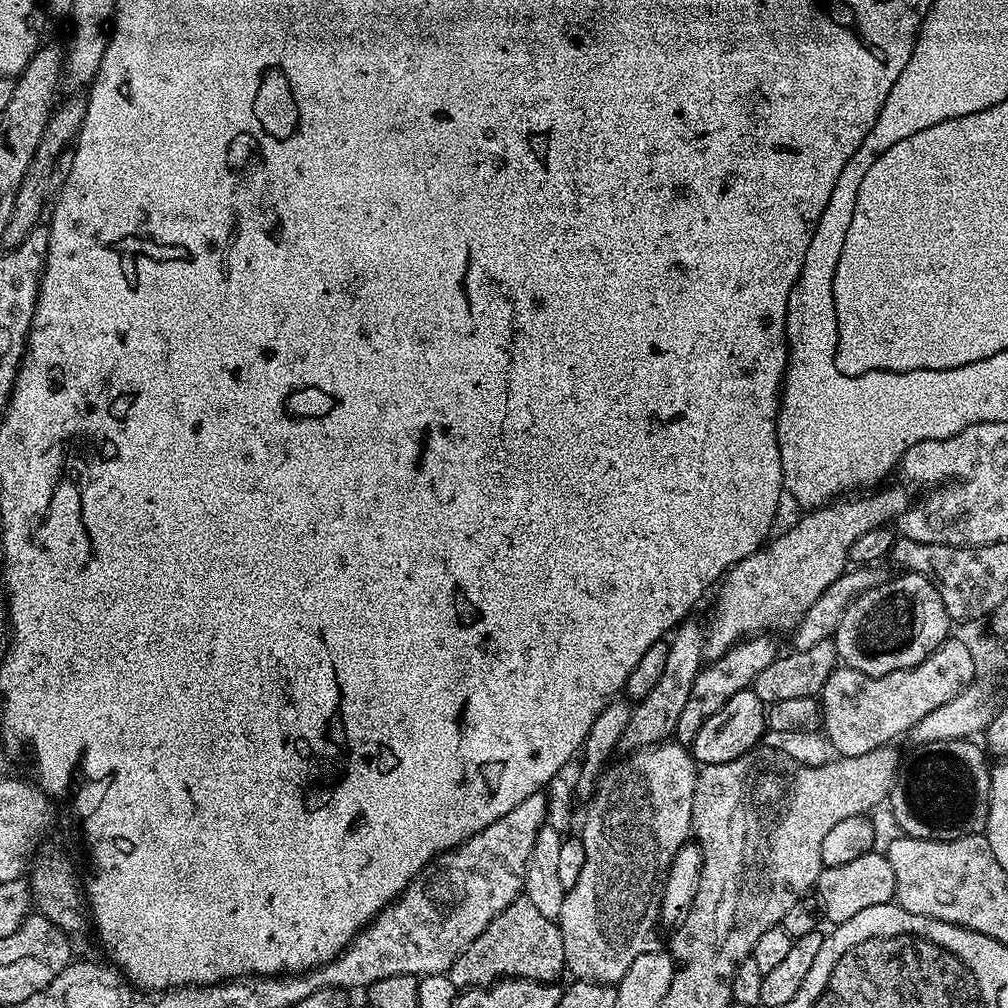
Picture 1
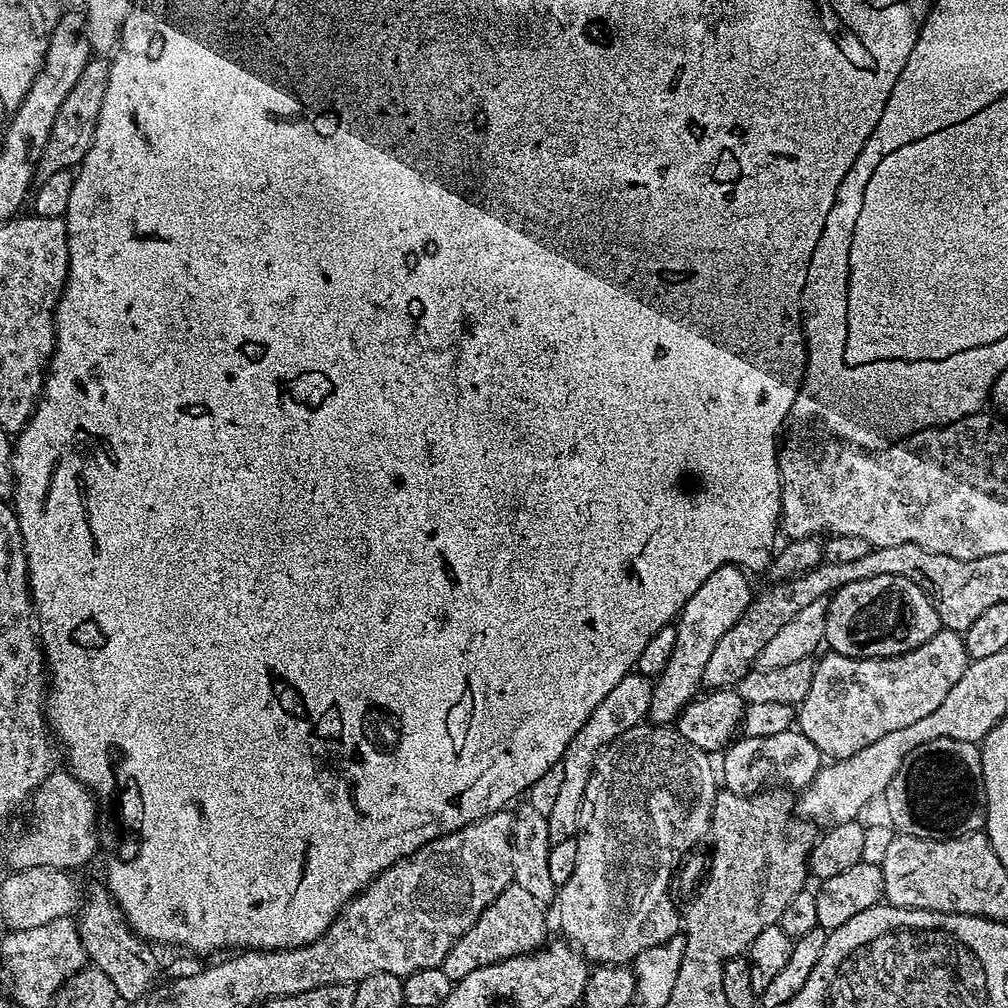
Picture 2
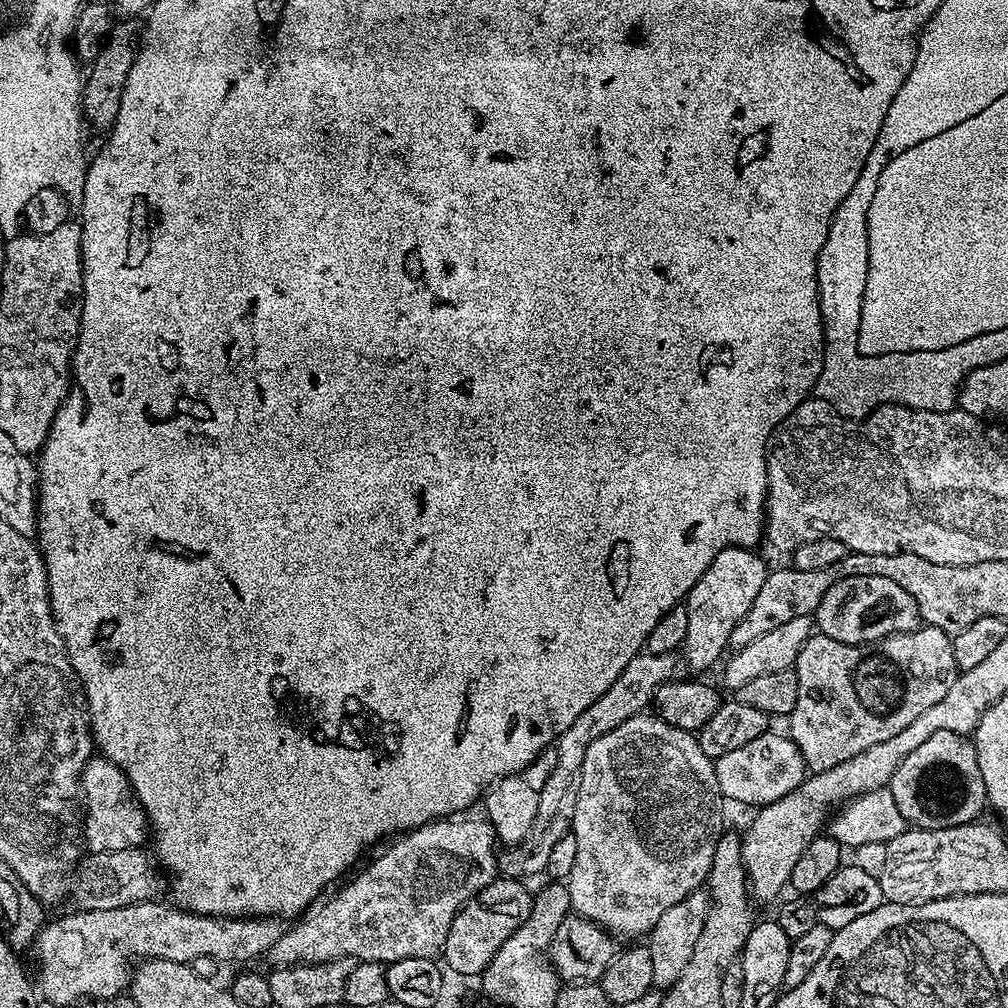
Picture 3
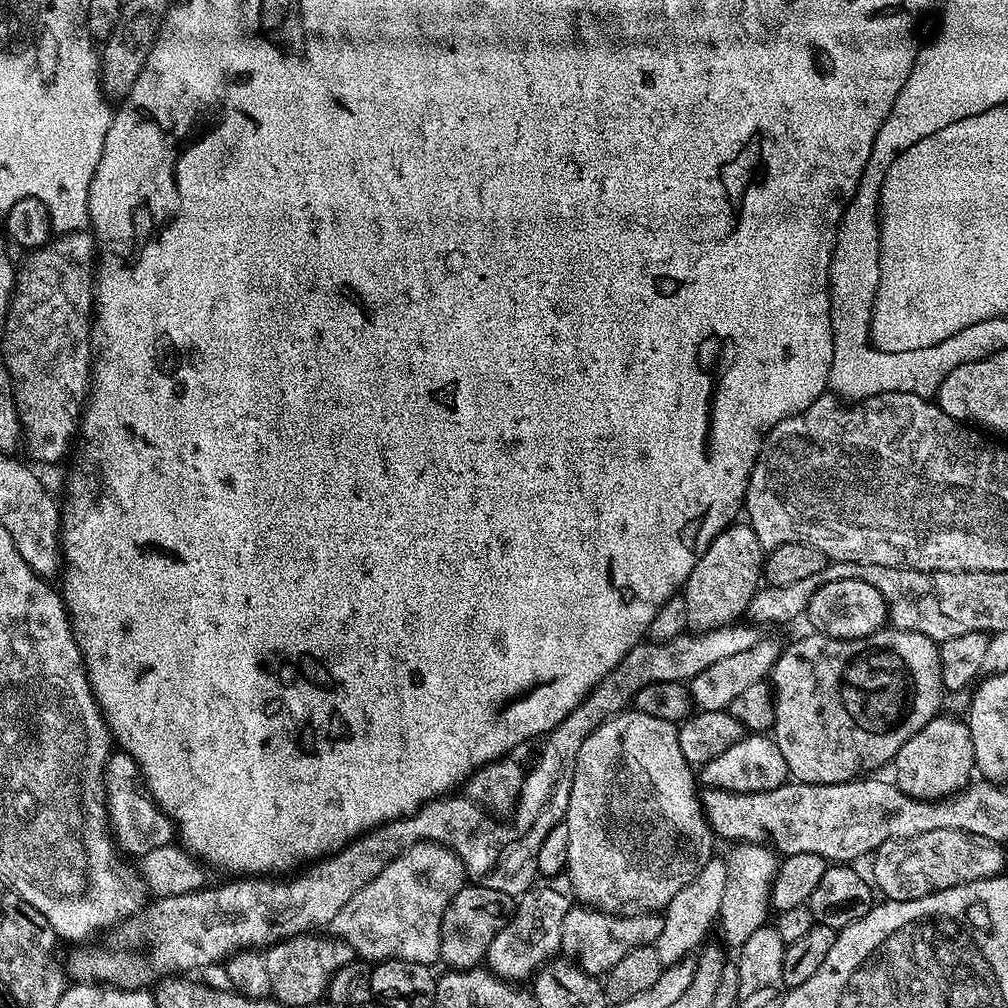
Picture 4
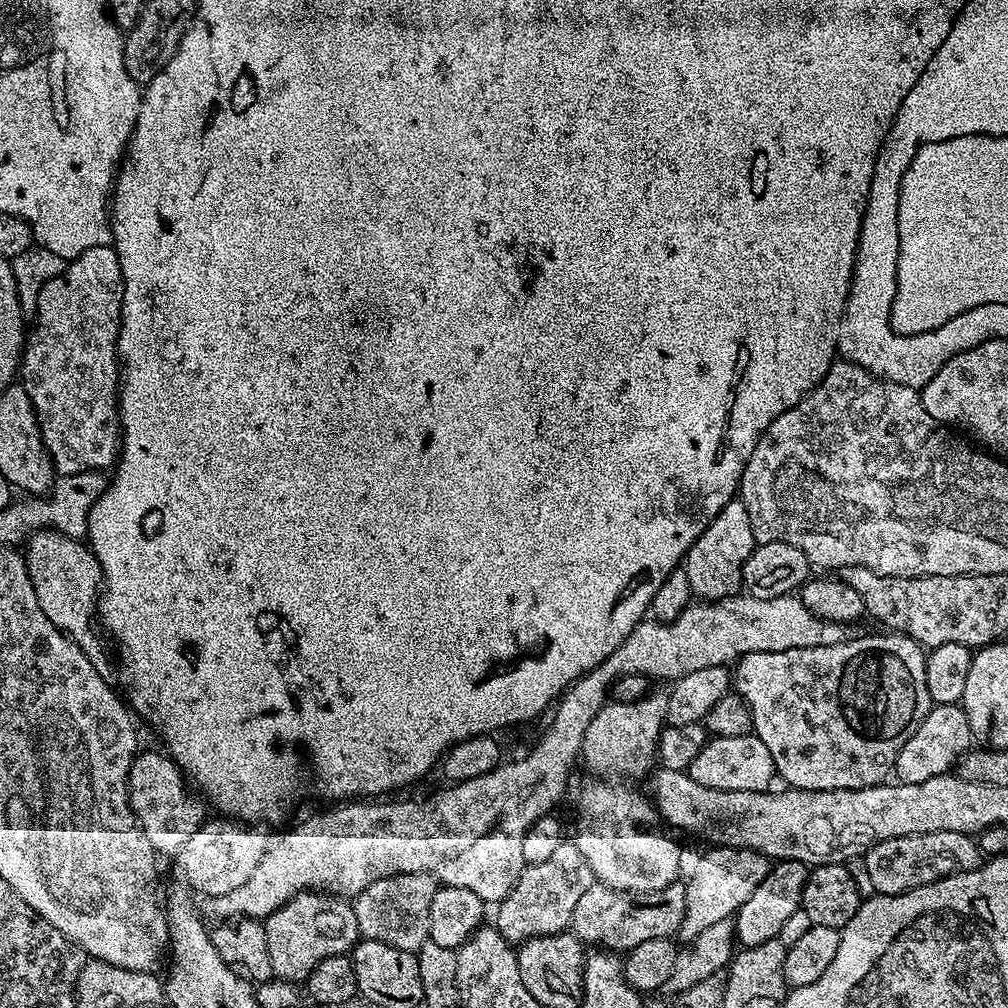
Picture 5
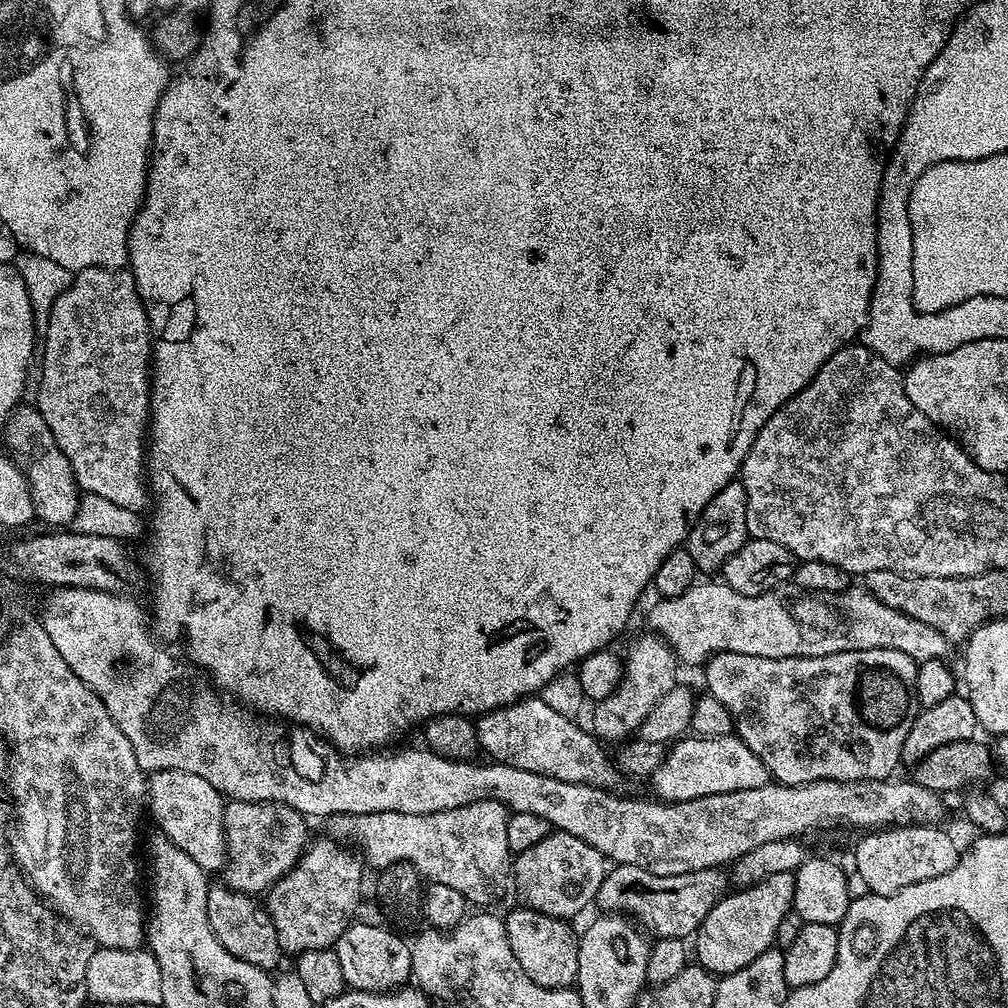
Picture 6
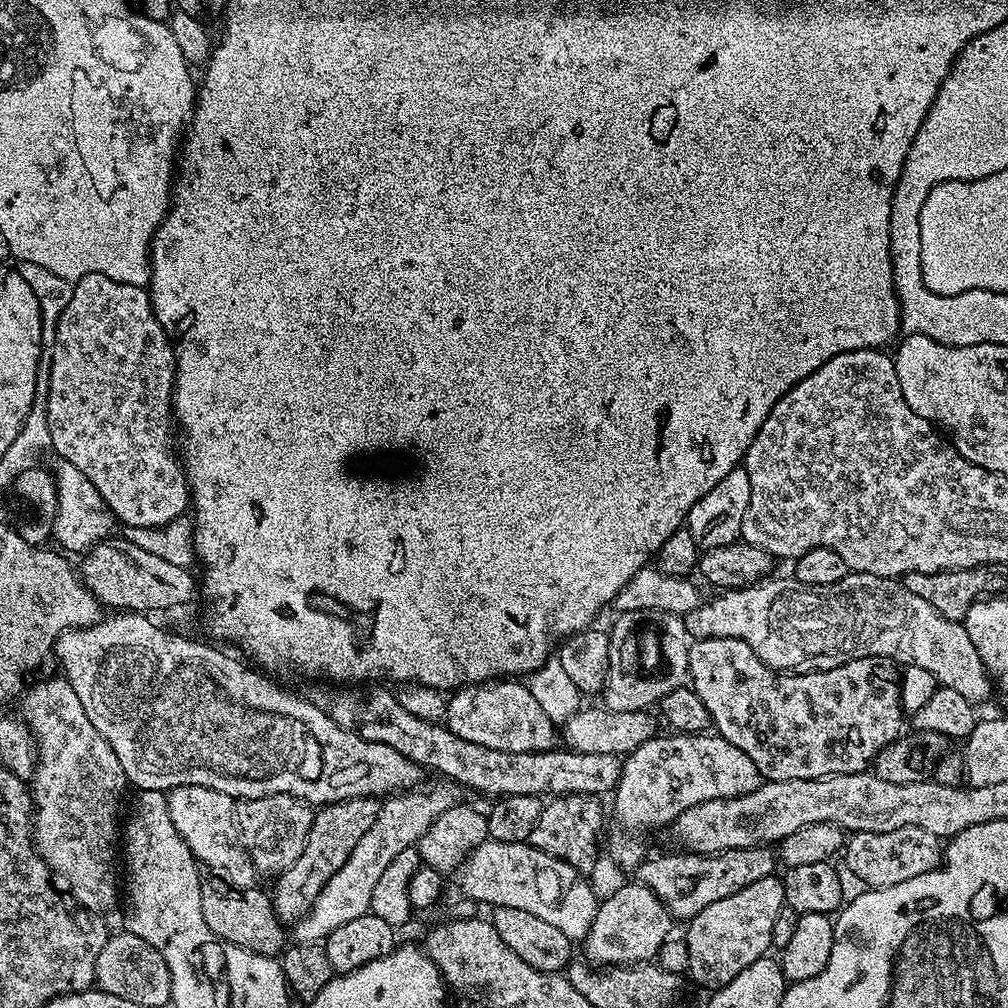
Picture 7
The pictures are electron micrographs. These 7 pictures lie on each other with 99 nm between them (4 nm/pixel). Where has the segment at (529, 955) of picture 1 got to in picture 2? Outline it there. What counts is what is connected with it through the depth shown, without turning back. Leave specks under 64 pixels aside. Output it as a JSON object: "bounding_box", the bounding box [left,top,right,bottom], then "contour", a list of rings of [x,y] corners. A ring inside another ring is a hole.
{"bounding_box":[443,883,548,981],"contour":[[[512,883],[482,910],[478,922],[462,934],[453,944],[450,954],[446,954],[443,962],[446,978],[458,981],[466,978],[473,970],[482,970],[482,966],[490,966],[499,960],[526,956],[529,952],[535,952],[545,943],[544,935],[548,932],[548,924],[544,921],[545,905],[539,904],[529,892],[522,890],[522,886]]]}

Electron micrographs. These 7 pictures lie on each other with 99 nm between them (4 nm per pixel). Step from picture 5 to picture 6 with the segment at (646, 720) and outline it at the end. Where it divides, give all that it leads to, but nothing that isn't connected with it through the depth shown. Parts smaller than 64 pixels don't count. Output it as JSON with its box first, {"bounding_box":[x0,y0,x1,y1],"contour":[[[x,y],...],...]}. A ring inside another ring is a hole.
{"bounding_box":[590,635,678,742],"contour":[[[647,635],[638,637],[629,646],[628,656],[623,657],[624,677],[620,679],[618,690],[610,694],[610,698],[595,701],[593,708],[596,709],[592,712],[590,728],[601,741],[624,742],[633,734],[639,733],[642,722],[650,714],[650,710],[654,710],[657,702],[666,694],[670,694],[670,690],[678,683],[676,653],[661,636]]]}

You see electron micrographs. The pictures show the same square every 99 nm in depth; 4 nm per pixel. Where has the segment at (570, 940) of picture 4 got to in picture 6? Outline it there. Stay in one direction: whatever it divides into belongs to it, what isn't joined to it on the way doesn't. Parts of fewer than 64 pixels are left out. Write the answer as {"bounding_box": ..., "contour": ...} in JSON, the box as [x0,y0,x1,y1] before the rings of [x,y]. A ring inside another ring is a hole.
{"bounding_box":[596,864,729,940],"contour":[[[618,864],[607,869],[596,900],[604,907],[601,909],[611,910],[616,914],[627,914],[653,937],[669,936],[675,940],[684,940],[695,937],[706,914],[710,914],[712,907],[729,888],[729,873],[720,868],[659,876],[642,866]]]}

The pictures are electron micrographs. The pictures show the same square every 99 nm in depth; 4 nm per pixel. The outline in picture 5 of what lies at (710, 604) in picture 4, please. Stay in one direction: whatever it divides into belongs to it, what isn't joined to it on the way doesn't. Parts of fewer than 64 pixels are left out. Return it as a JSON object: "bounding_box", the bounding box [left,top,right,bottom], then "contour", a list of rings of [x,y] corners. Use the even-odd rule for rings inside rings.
{"bounding_box":[682,500,757,602],"contour":[[[731,500],[702,530],[702,534],[690,546],[688,555],[682,561],[686,578],[690,578],[693,597],[704,602],[724,600],[728,596],[737,595],[744,582],[744,567],[757,543],[750,526],[750,514],[743,500]]]}

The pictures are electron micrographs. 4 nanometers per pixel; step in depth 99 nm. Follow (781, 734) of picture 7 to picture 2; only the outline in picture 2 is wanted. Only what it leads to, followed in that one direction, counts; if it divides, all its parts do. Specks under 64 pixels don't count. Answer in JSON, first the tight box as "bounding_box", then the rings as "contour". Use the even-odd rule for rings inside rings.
{"bounding_box":[798,627,970,761],"contour":[[[941,627],[940,632],[930,638],[930,642],[922,642],[922,646],[906,654],[865,660],[833,651],[827,655],[821,655],[815,661],[814,682],[810,682],[810,691],[798,706],[798,731],[806,734],[814,746],[818,746],[821,757],[833,761],[850,758],[850,754],[858,754],[858,750],[870,746],[870,742],[878,742],[878,738],[885,734],[911,726],[913,722],[918,722],[918,718],[926,718],[926,714],[934,711],[946,699],[946,694],[954,690],[954,682],[962,678],[970,663],[963,635],[951,632],[946,627]]]}

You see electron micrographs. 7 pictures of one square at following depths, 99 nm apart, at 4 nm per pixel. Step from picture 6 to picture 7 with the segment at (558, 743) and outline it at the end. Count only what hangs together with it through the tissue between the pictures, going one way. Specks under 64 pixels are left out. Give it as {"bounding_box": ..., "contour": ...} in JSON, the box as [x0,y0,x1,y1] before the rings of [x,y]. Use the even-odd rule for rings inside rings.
{"bounding_box":[446,678,558,752],"contour":[[[497,678],[483,684],[465,684],[463,688],[455,689],[455,691],[447,697],[446,703],[448,706],[448,714],[446,717],[447,728],[454,734],[458,734],[458,738],[466,738],[466,742],[478,742],[478,746],[490,746],[490,750],[506,750],[507,752],[551,752],[555,745],[552,743],[555,742],[556,736],[558,740],[557,729],[556,732],[552,729],[552,727],[554,727],[553,719],[539,706],[537,699],[534,698],[528,689],[527,683],[521,682],[516,678]]]}

